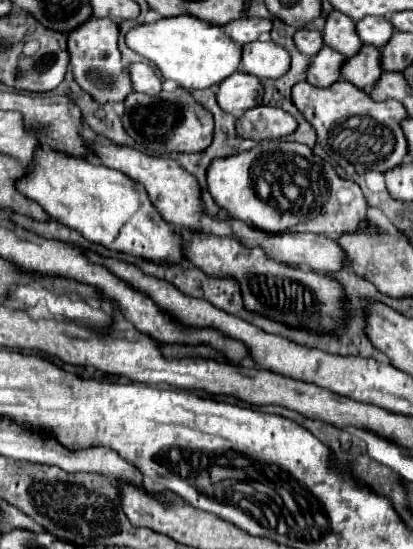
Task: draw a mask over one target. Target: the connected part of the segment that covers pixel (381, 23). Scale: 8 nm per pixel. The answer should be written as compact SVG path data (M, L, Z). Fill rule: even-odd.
M366 16L364 20L360 20L356 30L360 32L360 40L364 44L370 44L370 46L376 46L376 48L382 50L388 44L388 40L392 38L394 26L392 26L390 18Z

